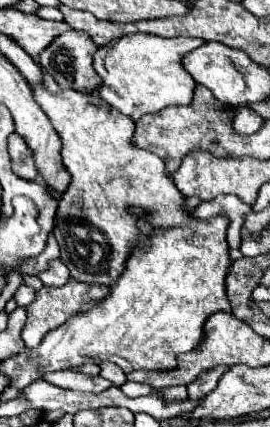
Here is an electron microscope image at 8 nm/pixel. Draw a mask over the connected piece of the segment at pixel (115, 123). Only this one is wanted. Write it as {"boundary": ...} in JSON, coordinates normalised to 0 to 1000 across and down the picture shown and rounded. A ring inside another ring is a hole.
{"boundary":[[[181,173],[159,187],[152,201],[122,206],[122,230],[226,319],[233,384],[263,412],[204,511],[226,614],[256,628],[263,651],[293,660],[419,670],[448,637],[463,637],[485,585],[522,562],[515,515],[641,534],[693,525],[707,501],[685,492],[685,468],[619,407],[611,379],[567,356],[485,342],[478,328],[500,290],[463,267],[359,225],[219,206]],[[478,482],[537,487],[530,506],[478,501]]]}

